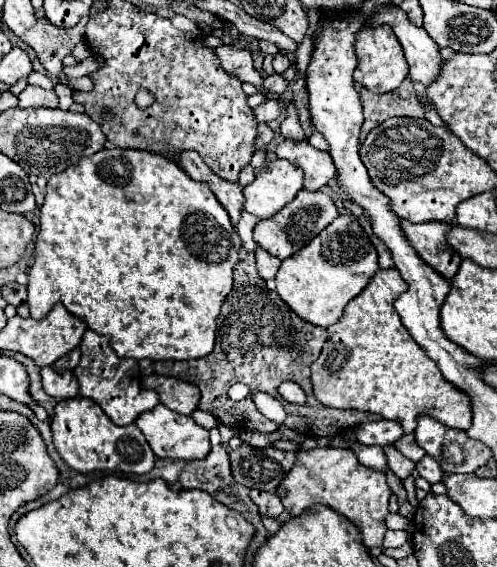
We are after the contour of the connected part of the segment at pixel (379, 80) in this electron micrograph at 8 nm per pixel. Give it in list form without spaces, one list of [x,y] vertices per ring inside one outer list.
[[[376,26],[376,28],[364,28],[356,36],[356,56],[358,66],[354,70],[354,82],[364,86],[372,94],[384,94],[400,86],[400,82],[408,76],[408,64],[404,58],[404,50],[400,42],[396,40],[390,26]]]

